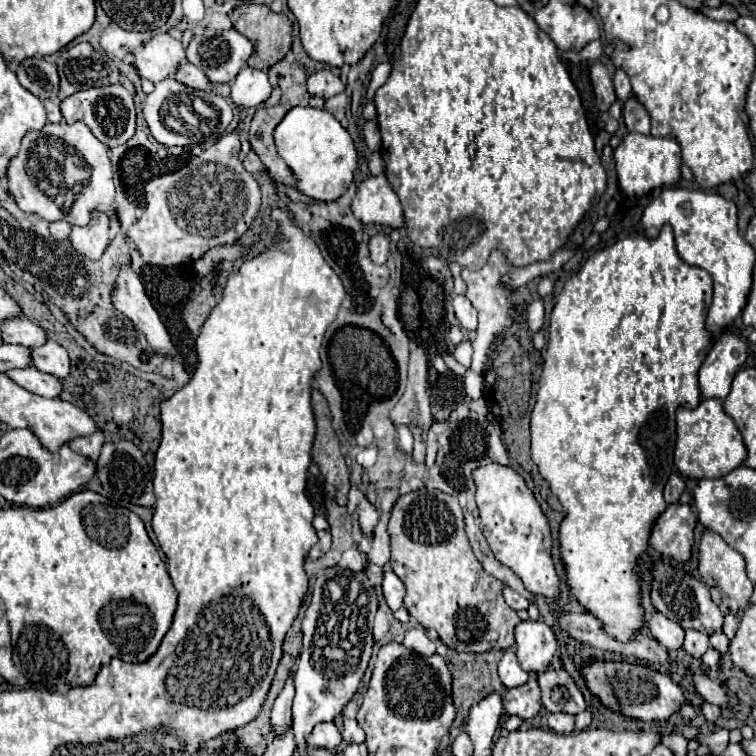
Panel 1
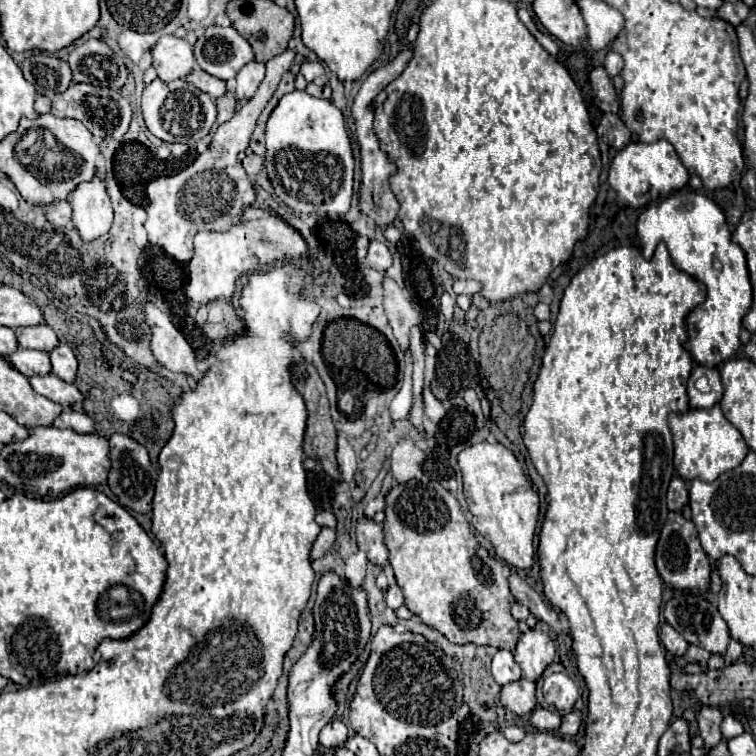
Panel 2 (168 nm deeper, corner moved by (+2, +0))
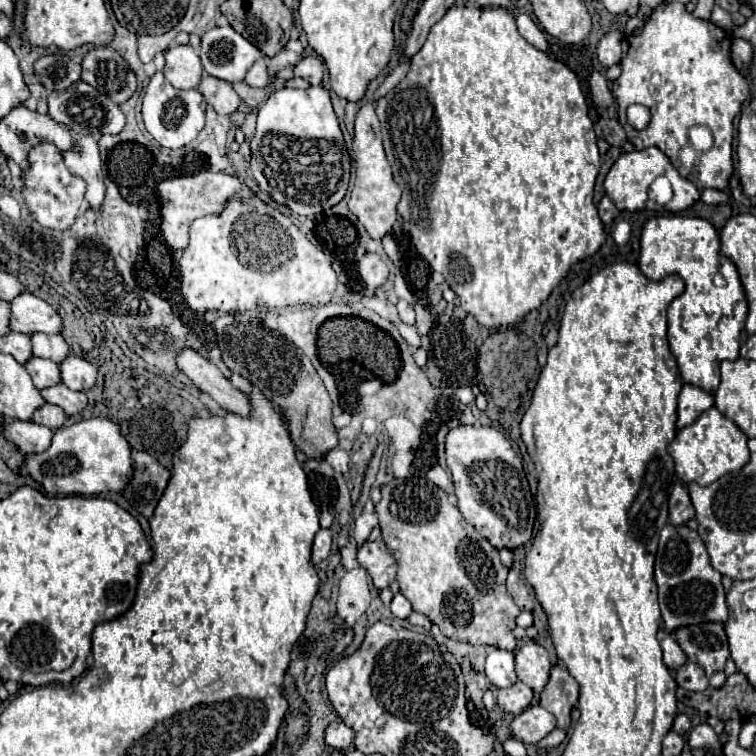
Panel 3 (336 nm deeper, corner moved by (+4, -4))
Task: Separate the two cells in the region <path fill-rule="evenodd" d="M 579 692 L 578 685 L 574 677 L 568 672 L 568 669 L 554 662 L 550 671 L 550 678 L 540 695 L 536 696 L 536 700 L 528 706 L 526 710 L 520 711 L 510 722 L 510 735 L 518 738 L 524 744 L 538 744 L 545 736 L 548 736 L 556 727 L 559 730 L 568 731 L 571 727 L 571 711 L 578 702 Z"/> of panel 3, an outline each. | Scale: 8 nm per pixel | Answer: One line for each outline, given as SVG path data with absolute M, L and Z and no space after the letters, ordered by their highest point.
M554 662L550 671L550 678L540 695L536 696L536 702L551 714L554 714L559 730L568 731L571 727L571 711L578 702L578 685L568 669Z
M534 701L526 710L520 711L510 722L510 735L524 744L538 744L556 728L556 718Z

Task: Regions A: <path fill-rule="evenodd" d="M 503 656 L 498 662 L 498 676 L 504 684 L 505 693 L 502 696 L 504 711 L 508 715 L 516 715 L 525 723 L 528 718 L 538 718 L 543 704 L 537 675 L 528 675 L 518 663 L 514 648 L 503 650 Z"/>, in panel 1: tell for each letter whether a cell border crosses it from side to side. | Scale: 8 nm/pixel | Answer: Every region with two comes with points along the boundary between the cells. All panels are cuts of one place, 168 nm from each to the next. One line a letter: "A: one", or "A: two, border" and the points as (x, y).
A: two, border (529, 675), (524, 683), (505, 689)

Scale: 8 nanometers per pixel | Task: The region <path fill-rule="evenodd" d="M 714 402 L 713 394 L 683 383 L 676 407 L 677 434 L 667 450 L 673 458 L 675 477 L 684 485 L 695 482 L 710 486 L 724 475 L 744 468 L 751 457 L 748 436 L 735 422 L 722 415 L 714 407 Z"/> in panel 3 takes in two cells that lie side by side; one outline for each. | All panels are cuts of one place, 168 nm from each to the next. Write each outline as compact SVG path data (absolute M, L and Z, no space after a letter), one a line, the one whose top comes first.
M683 383L676 407L677 431L683 430L684 427L696 421L704 410L714 406L714 402L713 394L697 386Z
M712 406L704 410L692 424L677 431L667 450L673 458L678 482L684 485L695 482L700 486L710 486L724 475L744 468L751 457L747 443L748 436L736 423Z

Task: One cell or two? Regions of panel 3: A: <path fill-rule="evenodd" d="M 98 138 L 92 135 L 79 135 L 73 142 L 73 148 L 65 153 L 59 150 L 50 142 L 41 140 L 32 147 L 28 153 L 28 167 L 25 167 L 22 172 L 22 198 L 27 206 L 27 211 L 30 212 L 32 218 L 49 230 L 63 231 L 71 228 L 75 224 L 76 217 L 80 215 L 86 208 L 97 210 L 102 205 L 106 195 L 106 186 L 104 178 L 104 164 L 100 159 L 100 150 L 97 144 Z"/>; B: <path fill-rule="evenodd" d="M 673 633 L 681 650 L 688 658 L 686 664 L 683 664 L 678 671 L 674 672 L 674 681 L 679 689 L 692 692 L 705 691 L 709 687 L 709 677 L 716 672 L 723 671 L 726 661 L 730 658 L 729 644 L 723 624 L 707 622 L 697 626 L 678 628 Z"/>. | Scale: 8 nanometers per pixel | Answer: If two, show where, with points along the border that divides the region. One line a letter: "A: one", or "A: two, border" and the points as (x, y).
A: two, border (63, 153), (65, 165), (74, 174), (78, 174), (86, 183), (84, 193), (85, 205)
B: two, border (688, 661), (694, 661), (708, 677)

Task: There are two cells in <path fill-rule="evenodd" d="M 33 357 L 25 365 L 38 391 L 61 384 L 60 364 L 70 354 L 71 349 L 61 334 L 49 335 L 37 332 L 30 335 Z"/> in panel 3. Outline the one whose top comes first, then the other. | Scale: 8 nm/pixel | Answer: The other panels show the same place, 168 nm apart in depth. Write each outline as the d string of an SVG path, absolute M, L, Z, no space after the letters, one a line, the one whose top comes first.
M37 332L30 335L33 357L45 358L60 365L70 354L71 349L61 334L49 335Z
M32 357L25 368L28 369L28 374L32 377L34 387L38 391L61 384L60 365L52 362L52 360Z

